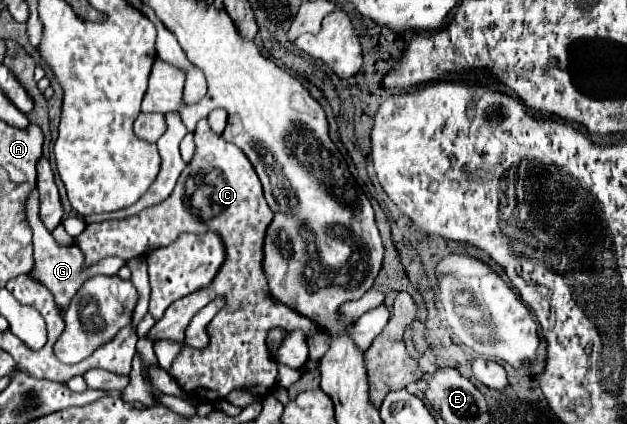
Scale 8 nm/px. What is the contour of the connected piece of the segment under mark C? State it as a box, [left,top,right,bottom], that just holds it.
[76,118,318,402]

